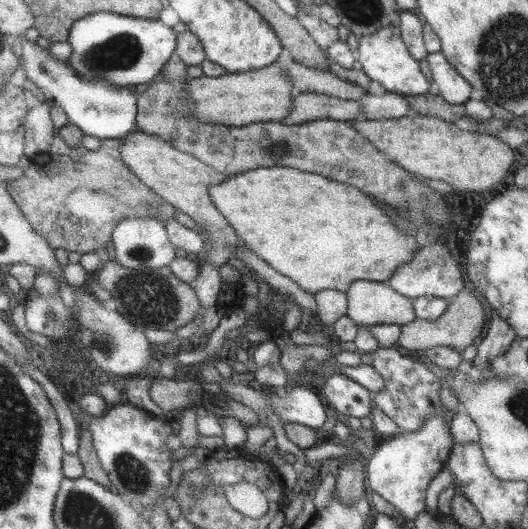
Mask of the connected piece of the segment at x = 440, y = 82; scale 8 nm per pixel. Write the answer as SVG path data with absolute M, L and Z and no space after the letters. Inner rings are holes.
M440 52L428 54L426 61L431 71L434 92L453 105L463 104L469 99L473 87L447 63Z

